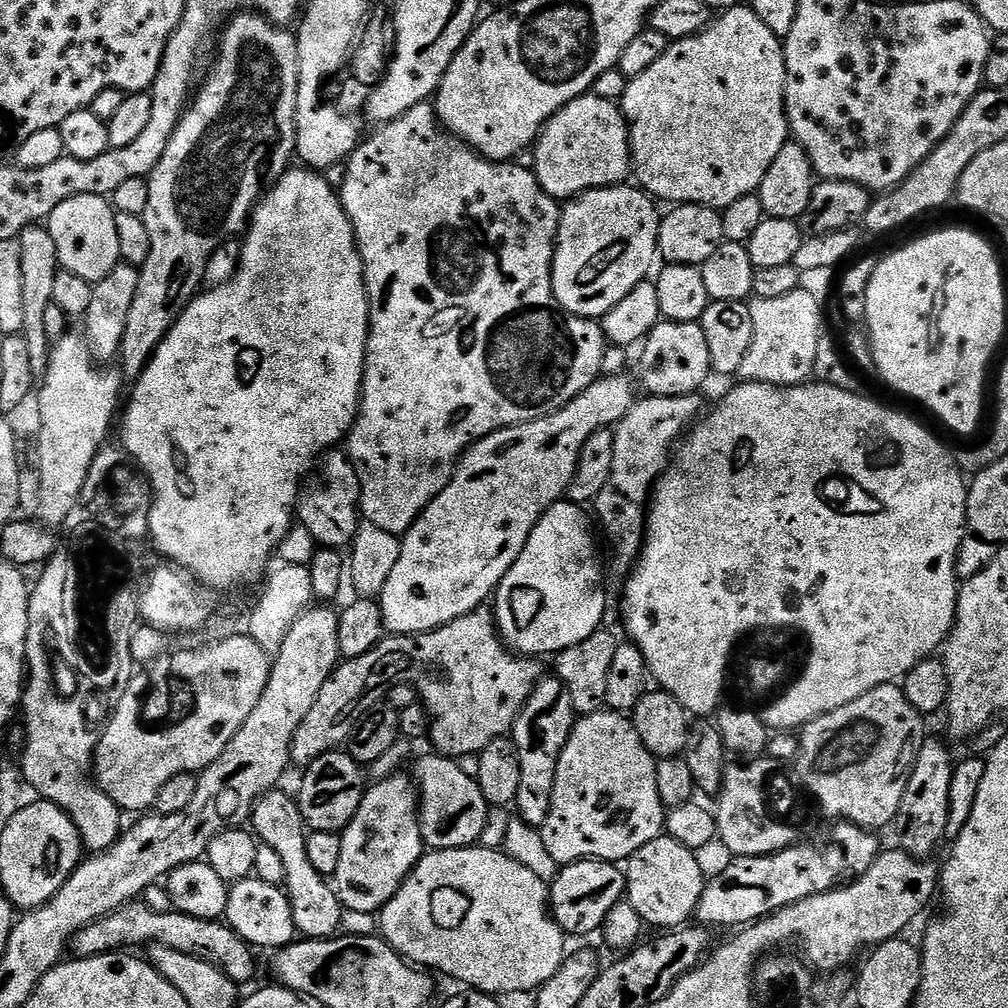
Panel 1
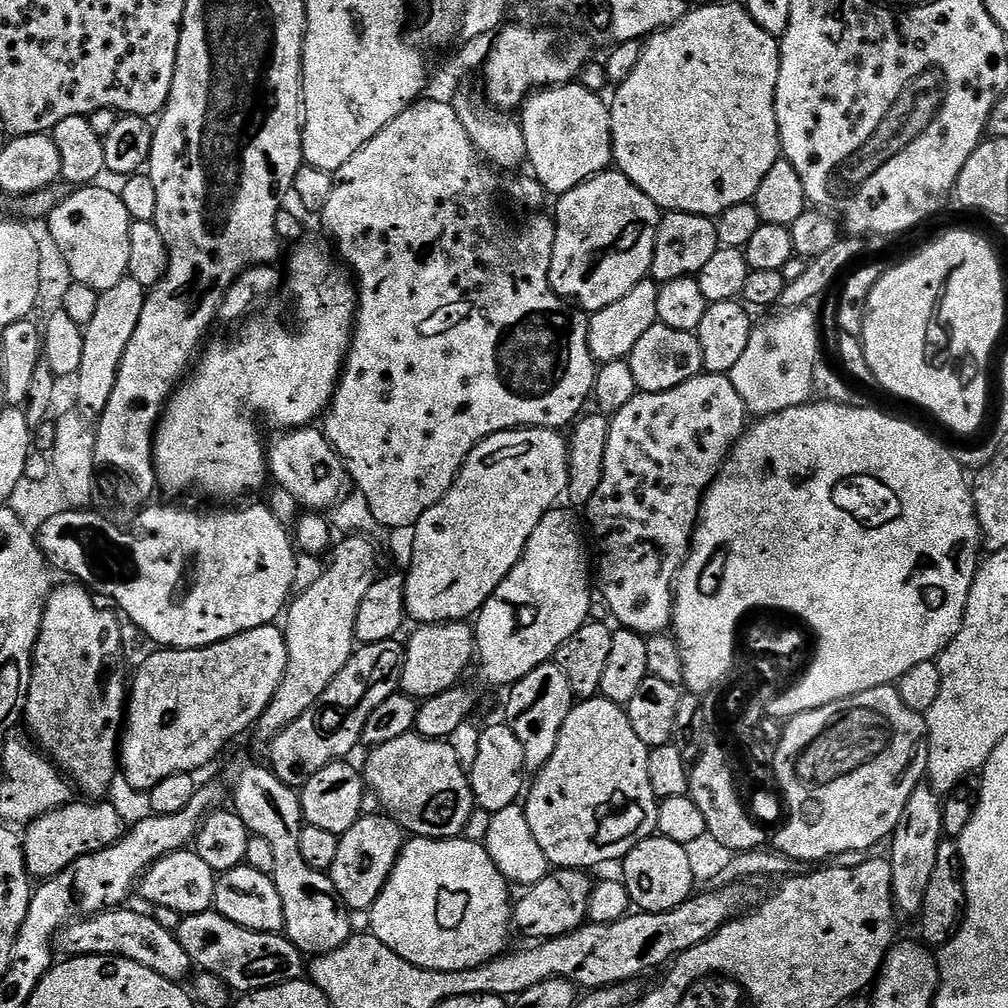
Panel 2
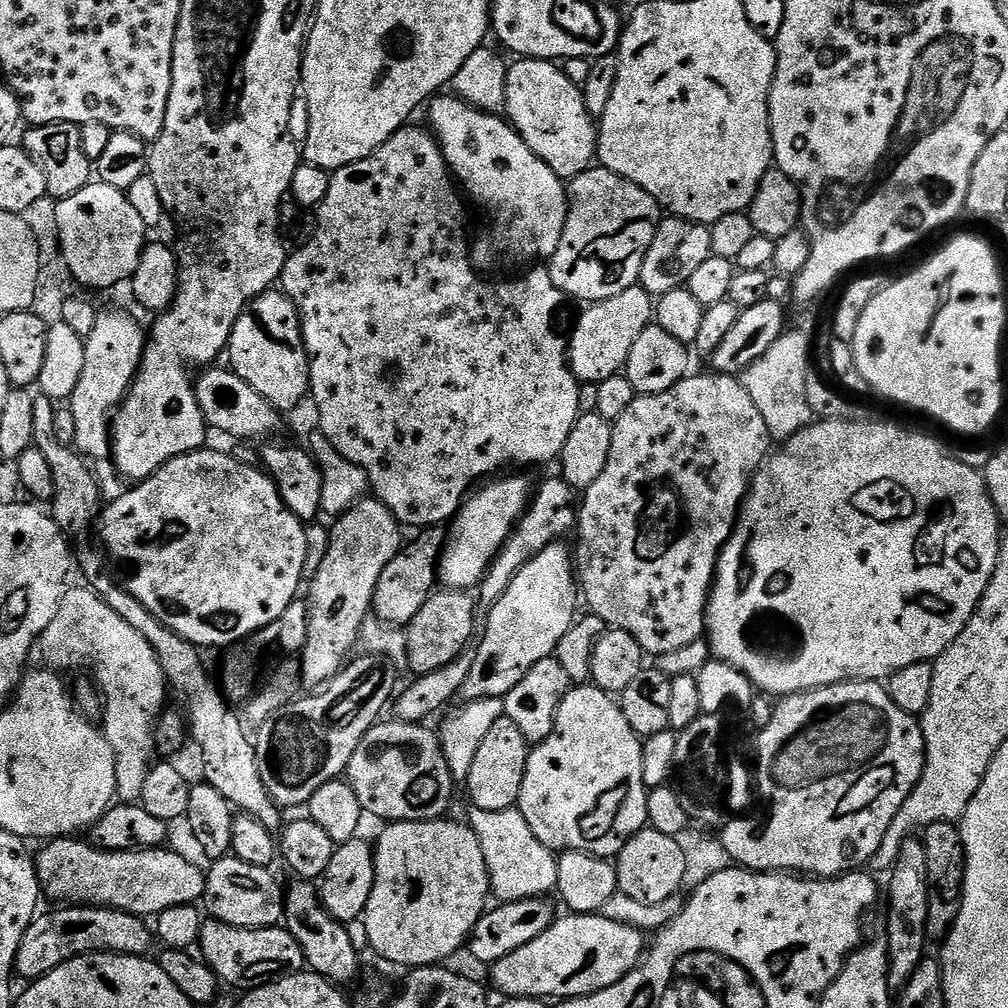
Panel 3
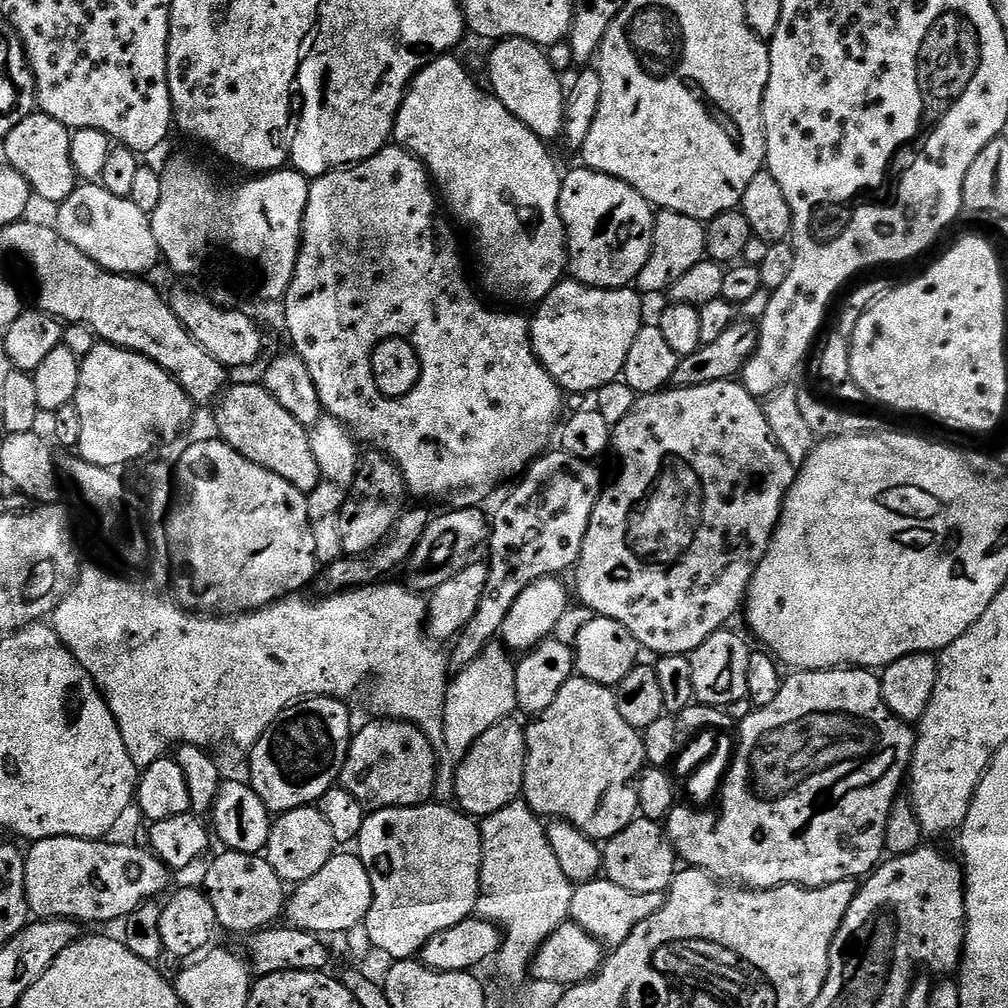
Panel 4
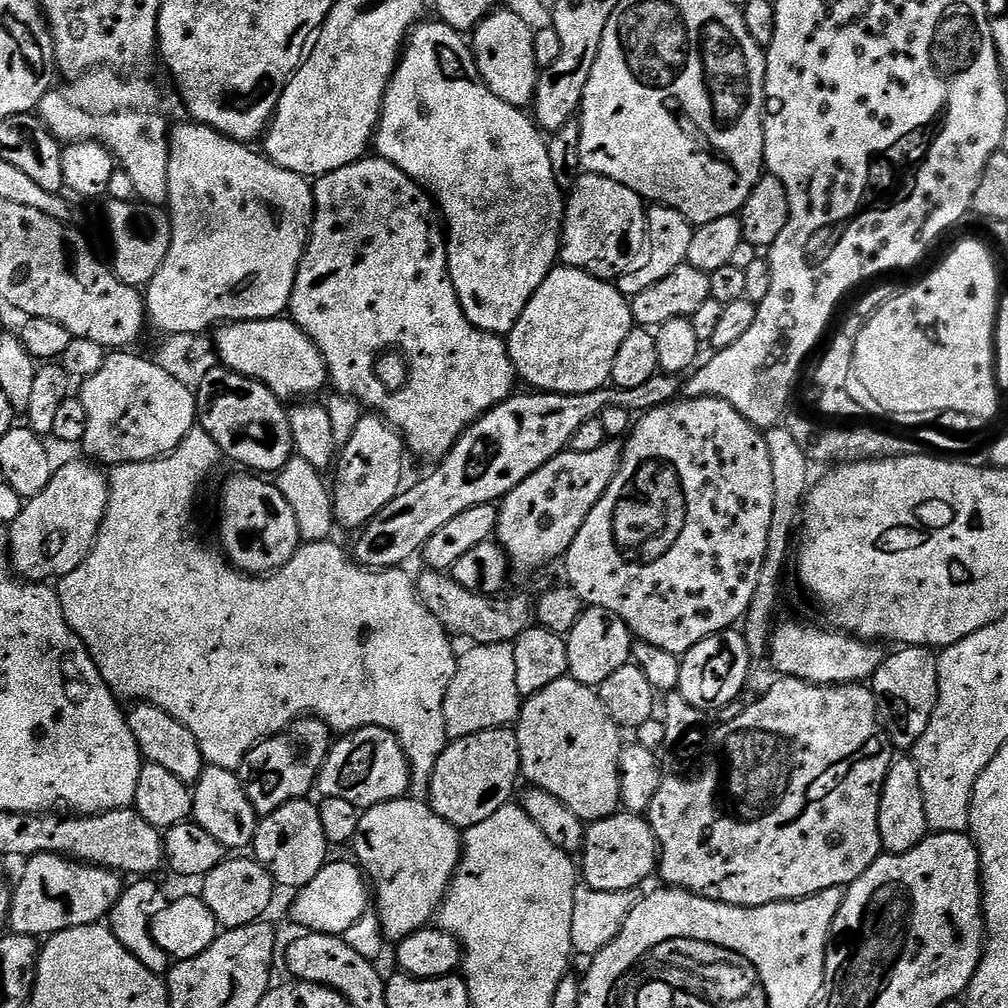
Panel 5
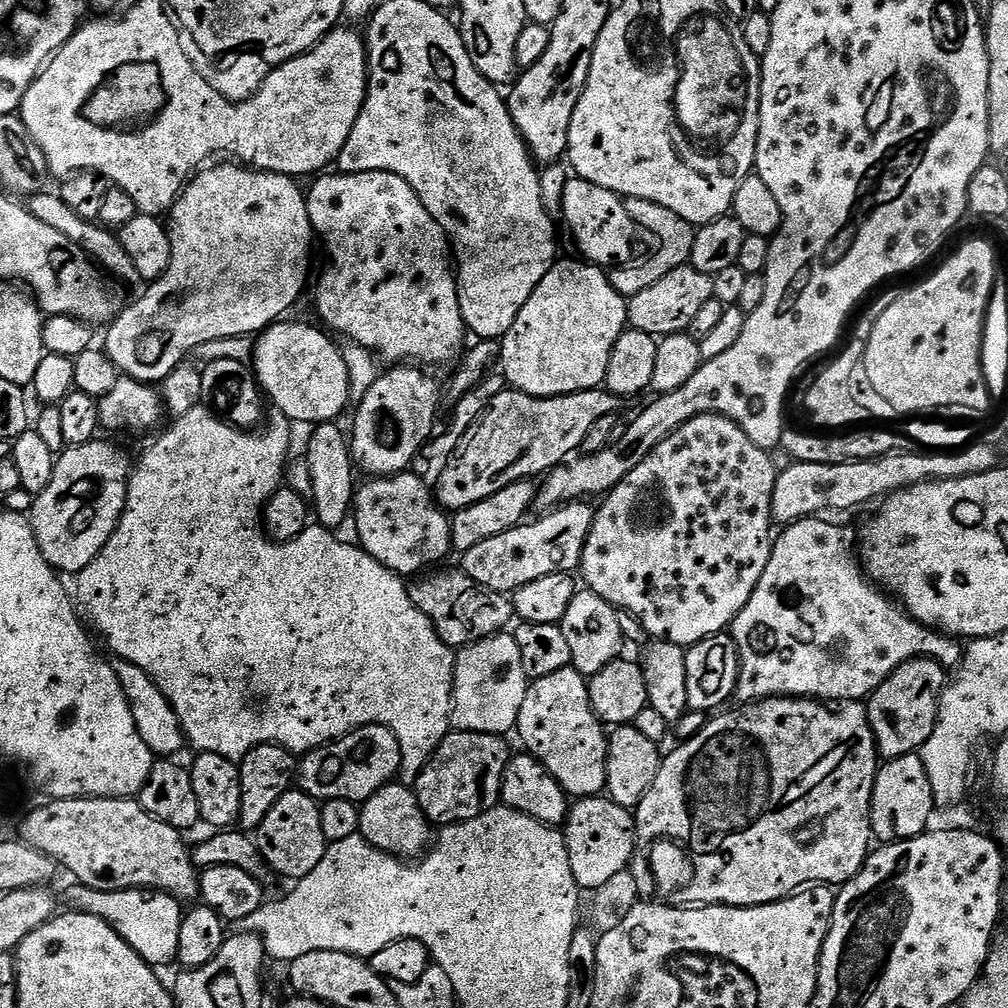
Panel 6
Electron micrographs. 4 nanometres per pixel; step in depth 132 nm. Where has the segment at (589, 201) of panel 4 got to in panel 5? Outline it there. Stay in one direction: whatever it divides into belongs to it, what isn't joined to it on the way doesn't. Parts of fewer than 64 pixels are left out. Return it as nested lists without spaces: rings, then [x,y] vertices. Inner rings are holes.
[[[584,174],[579,177],[566,196],[558,260],[563,267],[577,268],[600,280],[612,282],[623,276],[641,259],[646,248],[647,234],[646,202],[637,192],[630,190],[630,186],[622,186],[622,182],[614,182],[605,176]]]

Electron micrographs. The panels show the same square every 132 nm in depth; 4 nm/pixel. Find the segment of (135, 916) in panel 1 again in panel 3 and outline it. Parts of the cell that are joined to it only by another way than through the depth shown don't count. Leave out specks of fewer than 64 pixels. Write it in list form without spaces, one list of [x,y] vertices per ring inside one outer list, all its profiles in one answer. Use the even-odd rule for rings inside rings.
[[[205,919],[200,938],[198,941],[199,955],[219,979],[229,984],[232,988],[240,988],[239,990],[251,990],[260,988],[264,984],[268,984],[271,980],[279,980],[281,976],[289,976],[295,972],[305,971],[306,965],[304,955],[302,954],[302,946],[298,946],[298,942],[294,938],[294,934],[288,932],[287,927],[277,926],[275,928],[243,928],[242,926],[230,926],[221,920]]]

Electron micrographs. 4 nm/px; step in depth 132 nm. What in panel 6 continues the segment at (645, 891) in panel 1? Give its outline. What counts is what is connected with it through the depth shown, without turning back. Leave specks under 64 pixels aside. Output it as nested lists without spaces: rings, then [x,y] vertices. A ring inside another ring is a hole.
[[[607,795],[585,796],[571,805],[566,823],[563,825],[564,845],[570,854],[570,870],[574,870],[576,884],[581,890],[604,890],[615,876],[629,871],[633,856],[638,852],[636,818],[629,809],[618,806]]]

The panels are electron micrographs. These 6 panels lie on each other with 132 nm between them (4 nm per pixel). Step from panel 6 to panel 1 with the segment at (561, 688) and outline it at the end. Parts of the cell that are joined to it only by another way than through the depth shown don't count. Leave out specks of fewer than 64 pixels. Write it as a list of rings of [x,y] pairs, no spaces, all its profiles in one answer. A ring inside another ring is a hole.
[[[601,710],[580,716],[560,755],[550,814],[546,822],[539,825],[540,837],[542,842],[546,842],[546,850],[550,850],[550,858],[554,858],[558,866],[590,859],[624,862],[642,850],[642,846],[660,837],[666,828],[666,809],[658,798],[657,763],[657,757],[646,750],[627,715]]]

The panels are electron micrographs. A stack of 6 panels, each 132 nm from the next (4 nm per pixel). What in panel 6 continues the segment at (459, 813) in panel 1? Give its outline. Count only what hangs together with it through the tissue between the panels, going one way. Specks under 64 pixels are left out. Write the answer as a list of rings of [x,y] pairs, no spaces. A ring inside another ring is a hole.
[[[367,724],[322,748],[313,748],[298,764],[298,788],[317,802],[349,800],[359,805],[400,774],[400,743],[386,726]]]

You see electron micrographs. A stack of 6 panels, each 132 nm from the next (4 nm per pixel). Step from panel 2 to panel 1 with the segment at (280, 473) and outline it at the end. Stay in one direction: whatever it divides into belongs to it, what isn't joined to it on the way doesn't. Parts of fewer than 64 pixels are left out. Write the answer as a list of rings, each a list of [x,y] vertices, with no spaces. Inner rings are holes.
[[[340,450],[329,451],[319,468],[303,485],[298,501],[298,520],[304,523],[305,530],[317,540],[317,545],[344,550],[351,545],[362,523],[358,474],[352,461]]]

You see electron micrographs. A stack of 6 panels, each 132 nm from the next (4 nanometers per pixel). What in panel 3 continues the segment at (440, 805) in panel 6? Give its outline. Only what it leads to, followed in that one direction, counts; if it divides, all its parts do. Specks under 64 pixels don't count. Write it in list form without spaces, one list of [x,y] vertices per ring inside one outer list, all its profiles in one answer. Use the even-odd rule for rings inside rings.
[[[508,716],[498,718],[498,722],[494,722],[494,726],[486,733],[486,739],[474,757],[474,766],[470,766],[466,787],[469,798],[473,800],[471,803],[491,812],[517,807],[529,751],[528,740],[522,730],[518,730],[518,725],[510,722]]]

